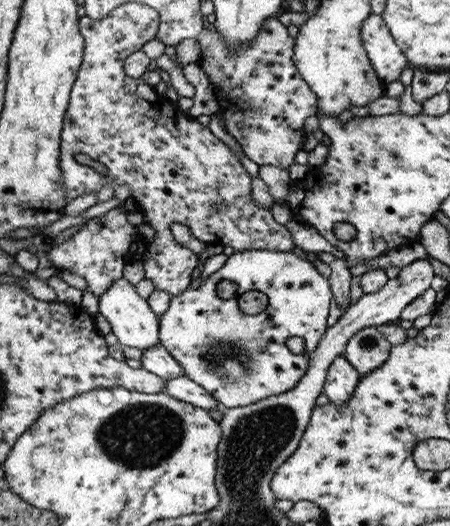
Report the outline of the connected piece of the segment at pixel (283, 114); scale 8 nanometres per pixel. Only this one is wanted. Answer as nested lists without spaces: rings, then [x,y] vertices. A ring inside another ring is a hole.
[[[277,16],[266,18],[258,29],[258,34],[242,47],[238,54],[232,54],[221,39],[219,32],[202,27],[195,36],[200,45],[200,67],[208,78],[211,89],[216,94],[217,111],[224,129],[239,144],[243,154],[258,166],[270,165],[287,169],[293,164],[294,155],[301,149],[304,140],[302,132],[304,120],[317,112],[316,96],[298,75],[292,62],[294,37],[290,37],[286,26],[282,25]]]

